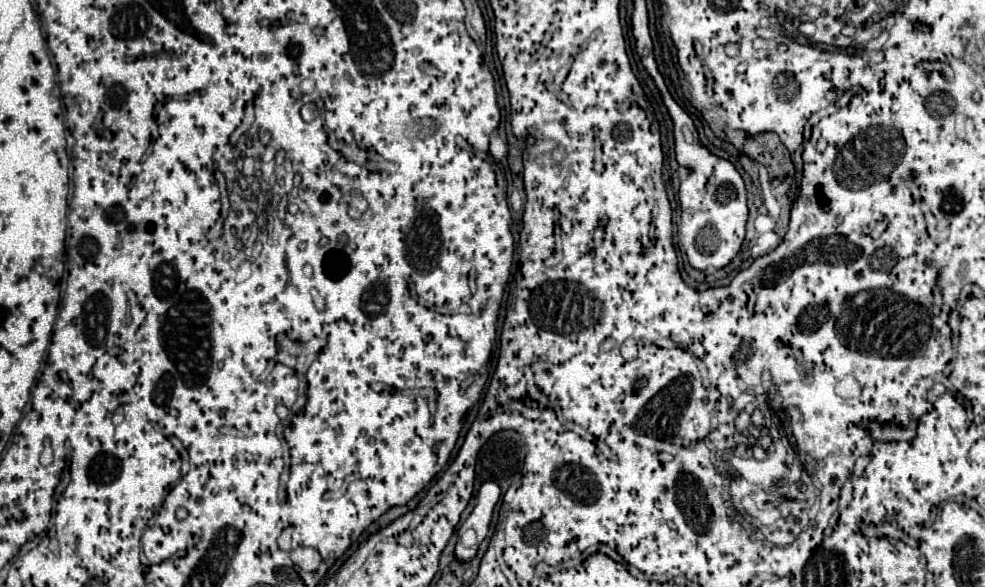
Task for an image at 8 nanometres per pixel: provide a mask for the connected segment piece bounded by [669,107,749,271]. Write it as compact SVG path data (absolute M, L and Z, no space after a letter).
M681 107L681 113L669 113L675 121L675 153L681 167L687 169L687 179L679 187L681 223L679 241L687 253L689 263L695 269L707 269L709 265L721 269L729 265L741 251L745 239L745 225L749 217L747 189L743 177L735 165L727 159L713 155L699 143L699 133L693 119Z

